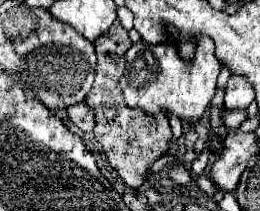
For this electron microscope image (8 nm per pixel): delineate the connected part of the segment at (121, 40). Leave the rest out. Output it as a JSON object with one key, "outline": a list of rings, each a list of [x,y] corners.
{"outline":[[[119,21],[113,23],[113,27],[95,39],[95,53],[97,53],[97,65],[95,65],[95,83],[91,87],[91,93],[87,95],[87,103],[95,109],[95,139],[103,147],[109,165],[131,185],[137,189],[143,185],[145,177],[149,175],[149,167],[169,151],[169,141],[173,137],[169,127],[167,113],[155,113],[151,117],[149,113],[143,113],[141,109],[131,109],[123,105],[123,91],[119,89],[119,77],[125,69],[125,53],[131,47],[131,39],[123,25]]]}

